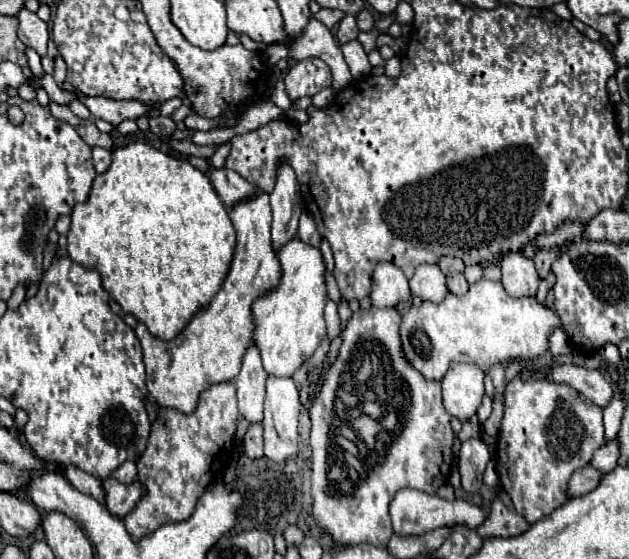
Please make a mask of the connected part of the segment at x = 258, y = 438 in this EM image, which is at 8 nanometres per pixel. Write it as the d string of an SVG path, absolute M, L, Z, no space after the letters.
M251 423L243 437L245 453L251 459L261 459L263 457L263 425L261 423Z

